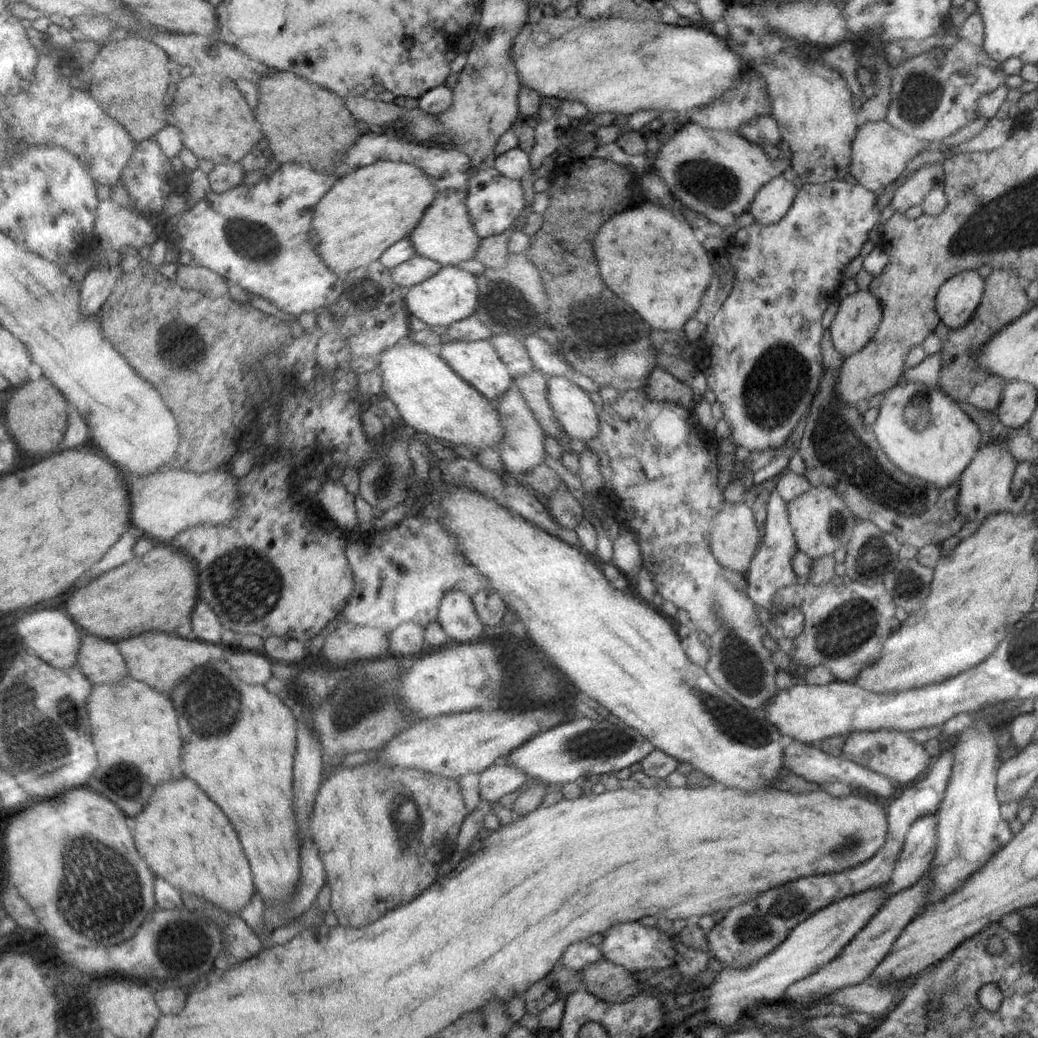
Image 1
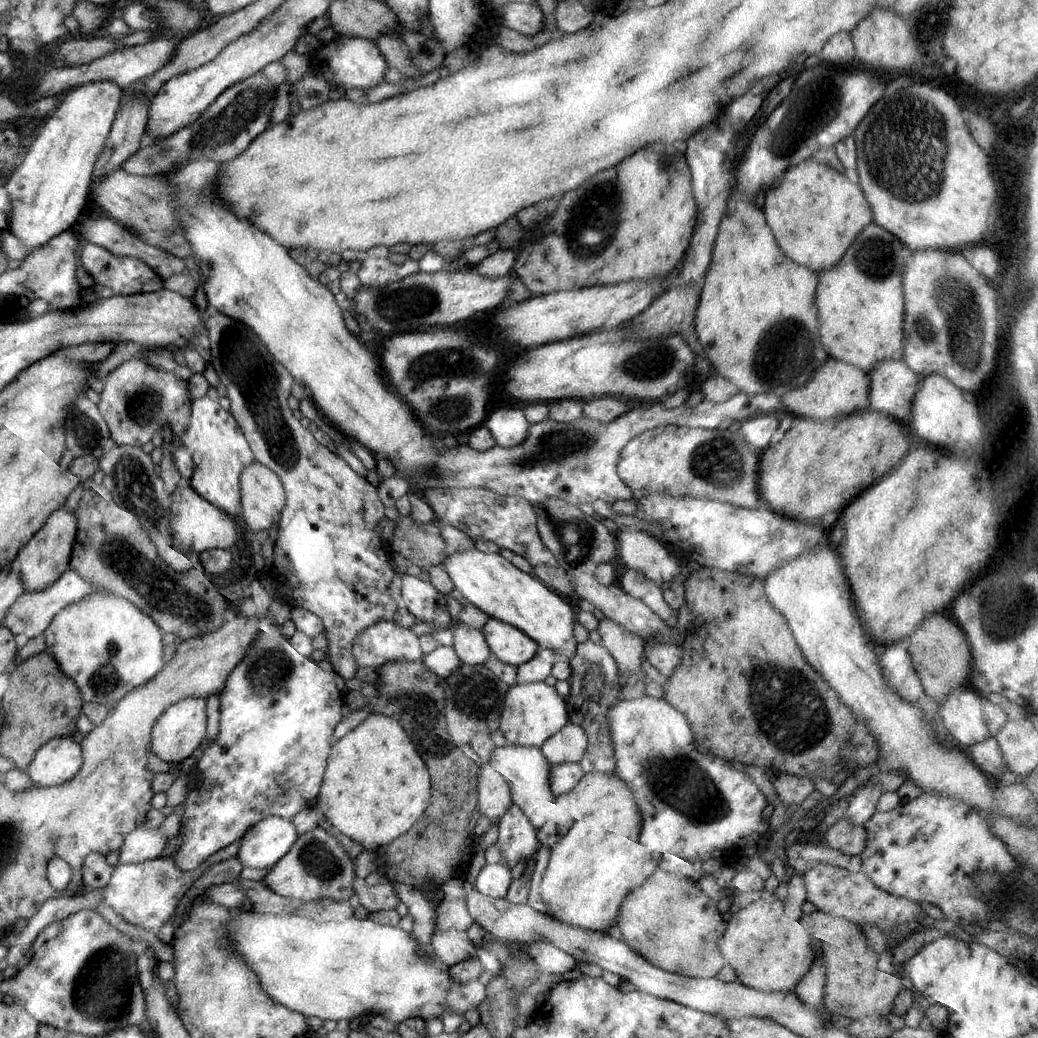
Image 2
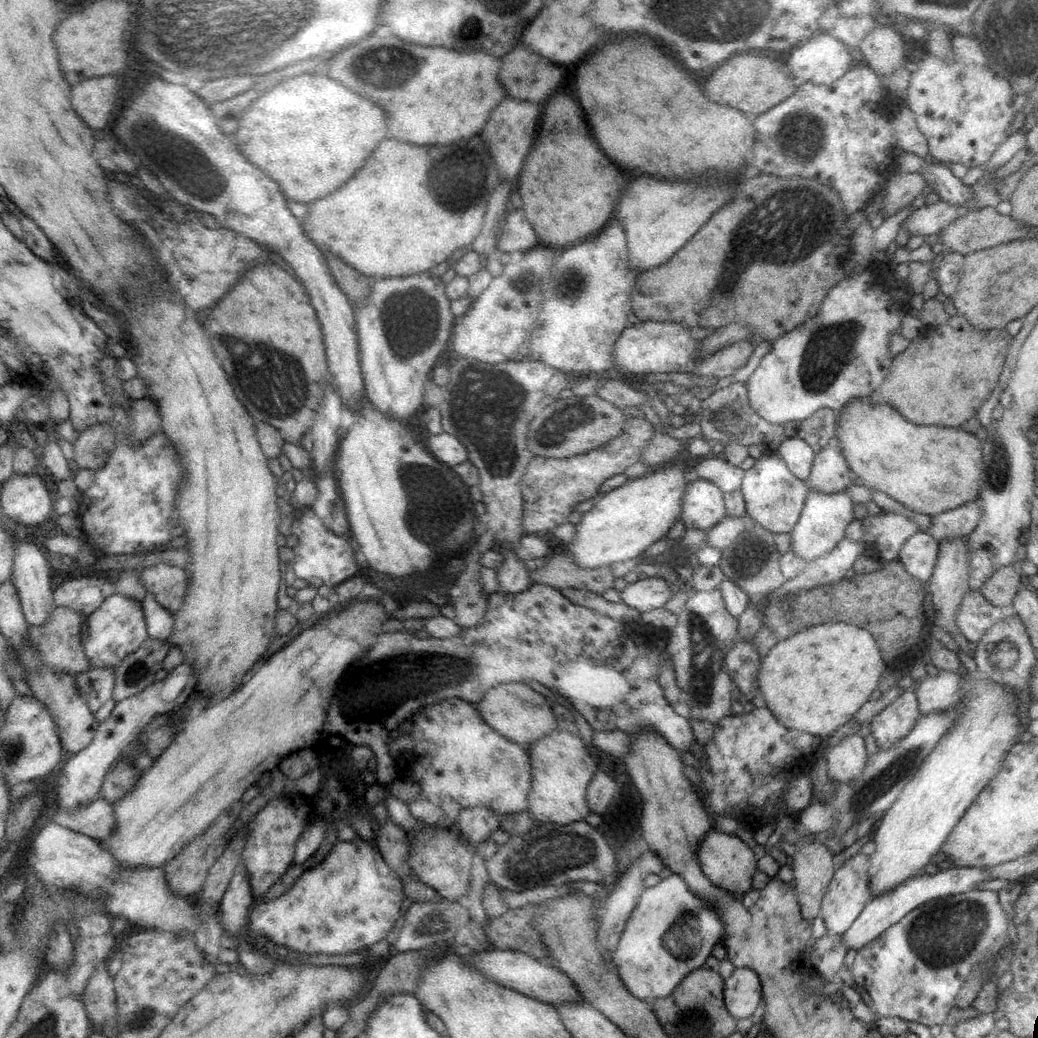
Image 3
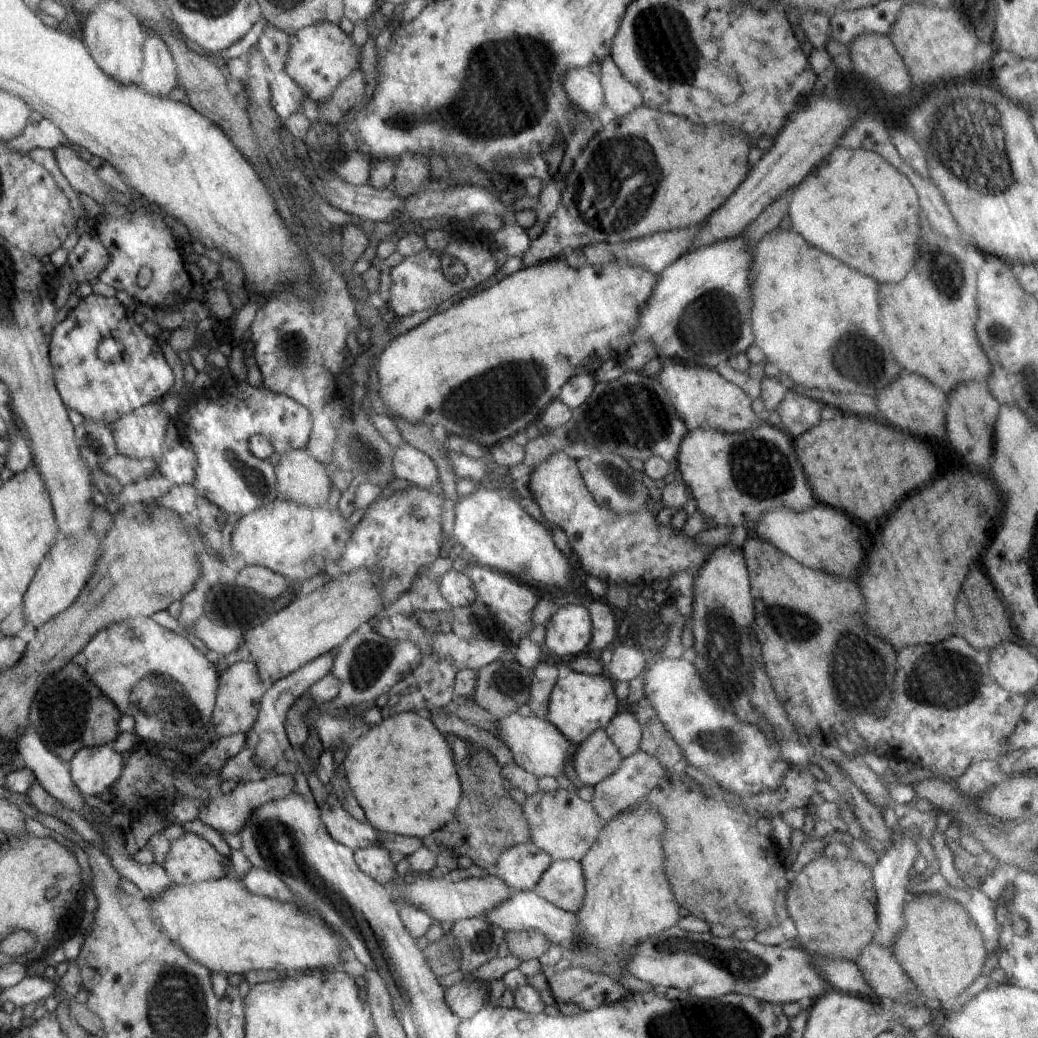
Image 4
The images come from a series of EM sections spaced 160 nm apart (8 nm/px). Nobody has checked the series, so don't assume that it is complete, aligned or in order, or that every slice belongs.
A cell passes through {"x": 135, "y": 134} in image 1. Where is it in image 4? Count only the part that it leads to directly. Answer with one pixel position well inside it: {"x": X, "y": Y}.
{"x": 941, "y": 949}

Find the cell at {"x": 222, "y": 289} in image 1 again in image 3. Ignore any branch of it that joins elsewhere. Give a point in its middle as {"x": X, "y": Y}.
{"x": 904, "y": 188}

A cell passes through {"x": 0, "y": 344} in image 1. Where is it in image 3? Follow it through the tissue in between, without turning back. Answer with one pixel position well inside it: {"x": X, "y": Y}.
{"x": 819, "y": 60}

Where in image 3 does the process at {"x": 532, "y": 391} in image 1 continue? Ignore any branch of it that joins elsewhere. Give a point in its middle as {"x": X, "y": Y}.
{"x": 721, "y": 536}

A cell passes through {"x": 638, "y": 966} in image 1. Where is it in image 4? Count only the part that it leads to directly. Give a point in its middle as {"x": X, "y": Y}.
{"x": 321, "y": 56}

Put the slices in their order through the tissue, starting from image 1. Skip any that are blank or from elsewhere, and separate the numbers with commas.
1, 2, 3, 4

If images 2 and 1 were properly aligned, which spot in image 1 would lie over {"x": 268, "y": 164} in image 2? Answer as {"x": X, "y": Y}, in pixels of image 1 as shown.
{"x": 732, "y": 865}

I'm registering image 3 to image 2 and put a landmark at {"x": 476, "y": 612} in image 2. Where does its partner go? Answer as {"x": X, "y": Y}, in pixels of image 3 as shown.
{"x": 673, "y": 538}

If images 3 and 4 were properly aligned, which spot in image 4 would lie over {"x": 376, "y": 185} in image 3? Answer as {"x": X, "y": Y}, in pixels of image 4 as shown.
{"x": 817, "y": 264}

